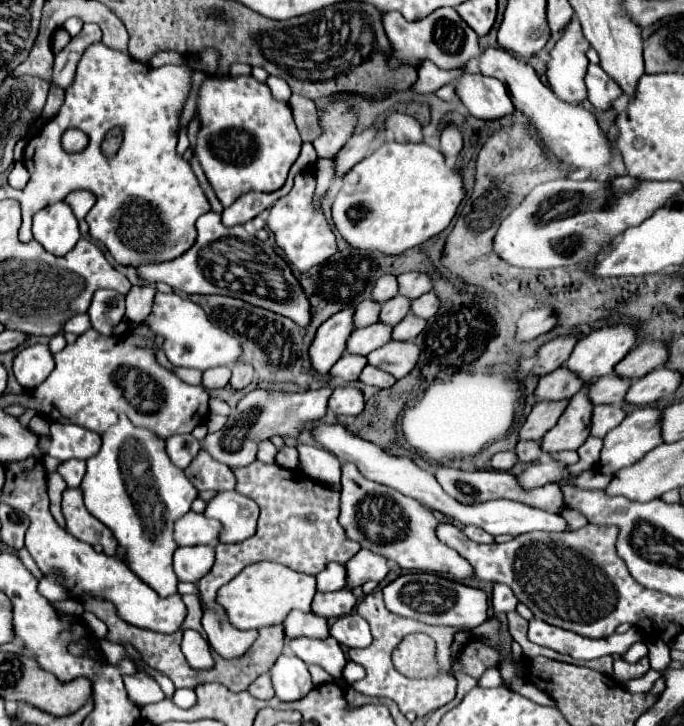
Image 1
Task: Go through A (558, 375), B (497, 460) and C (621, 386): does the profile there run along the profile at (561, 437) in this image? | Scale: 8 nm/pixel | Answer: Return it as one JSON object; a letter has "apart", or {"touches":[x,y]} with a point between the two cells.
{"A":{"touches":[577,392]},"B":"apart","C":{"touches":[588,397]}}

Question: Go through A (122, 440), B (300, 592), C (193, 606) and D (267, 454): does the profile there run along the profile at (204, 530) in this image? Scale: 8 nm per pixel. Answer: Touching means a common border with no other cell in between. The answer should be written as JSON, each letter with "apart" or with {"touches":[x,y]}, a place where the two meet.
{"A":{"touches":[173,528]},"B":"apart","C":"apart","D":"apart"}

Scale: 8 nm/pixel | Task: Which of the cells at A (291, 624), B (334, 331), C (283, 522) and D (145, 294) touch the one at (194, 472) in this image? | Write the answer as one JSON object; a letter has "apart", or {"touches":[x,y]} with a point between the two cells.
{"A":"apart","B":"apart","C":{"touches":[234,477]},"D":"apart"}

